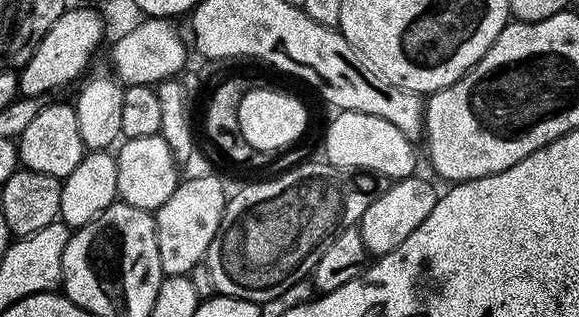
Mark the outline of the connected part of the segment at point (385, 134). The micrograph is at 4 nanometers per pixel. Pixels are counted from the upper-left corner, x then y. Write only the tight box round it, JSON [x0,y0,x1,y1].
[323,111,418,181]

